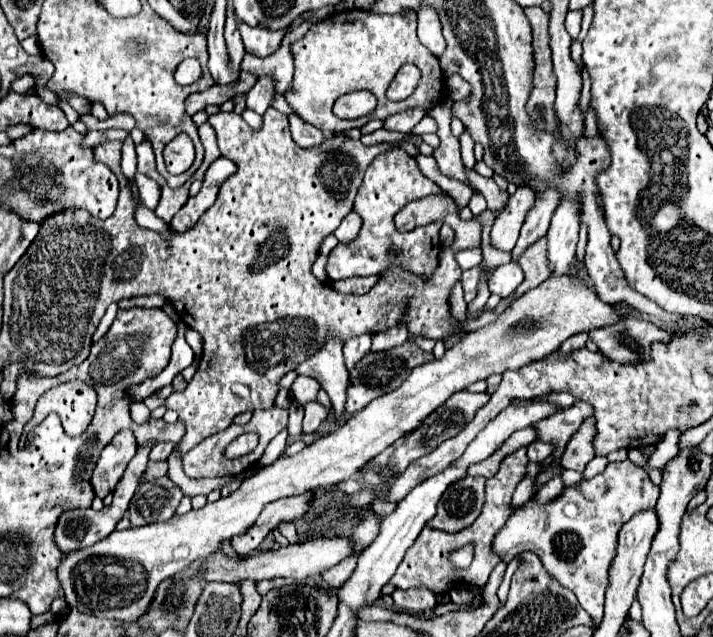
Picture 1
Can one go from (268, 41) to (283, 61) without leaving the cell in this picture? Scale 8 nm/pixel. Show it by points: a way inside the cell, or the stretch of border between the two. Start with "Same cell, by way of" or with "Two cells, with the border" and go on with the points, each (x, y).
Two cells, with the border (245, 53), (250, 53), (255, 57), (268, 60), (268, 58), (274, 52), (276, 52), (276, 50), (278, 50), (282, 38), (285, 35)

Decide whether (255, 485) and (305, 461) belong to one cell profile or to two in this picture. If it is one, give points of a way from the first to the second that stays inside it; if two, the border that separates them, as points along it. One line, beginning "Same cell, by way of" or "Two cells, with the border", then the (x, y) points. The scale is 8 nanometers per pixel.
Same cell, by way of (280, 474)

